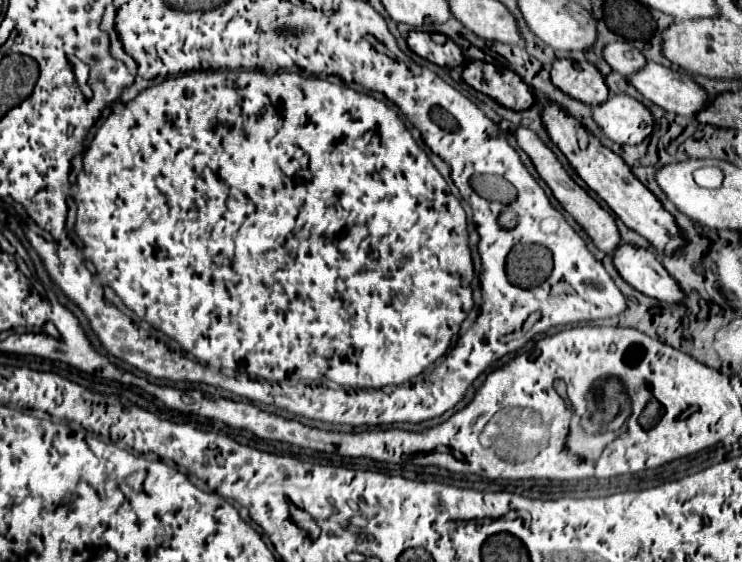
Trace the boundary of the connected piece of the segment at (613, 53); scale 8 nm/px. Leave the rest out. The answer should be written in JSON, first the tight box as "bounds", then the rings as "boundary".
{"bounds":[603,42,647,78],"boundary":[[[629,42],[607,44],[603,48],[603,58],[613,70],[621,72],[627,78],[633,76],[635,72],[639,72],[641,68],[645,68],[645,64],[647,64],[645,56],[635,46],[631,46]]]}

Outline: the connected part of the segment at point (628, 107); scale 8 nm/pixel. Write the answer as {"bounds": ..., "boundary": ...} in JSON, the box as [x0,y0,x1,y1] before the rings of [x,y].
{"bounds":[593,94,655,144],"boundary":[[[611,94],[605,104],[593,110],[593,118],[601,126],[605,136],[617,144],[641,144],[653,132],[653,124],[655,124],[651,112],[641,102],[637,102],[627,94]]]}

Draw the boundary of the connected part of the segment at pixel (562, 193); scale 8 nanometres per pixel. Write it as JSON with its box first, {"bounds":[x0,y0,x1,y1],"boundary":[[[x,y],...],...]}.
{"bounds":[517,126,621,254],"boundary":[[[519,126],[519,128],[517,128],[517,142],[519,142],[519,146],[529,154],[529,158],[533,160],[533,164],[535,164],[539,176],[547,182],[547,186],[551,188],[551,192],[555,194],[555,198],[557,198],[557,200],[561,202],[561,206],[585,228],[585,232],[593,238],[595,246],[597,246],[599,250],[607,252],[607,254],[613,254],[613,252],[617,250],[617,246],[621,244],[621,234],[619,234],[619,228],[617,228],[617,224],[615,224],[615,218],[613,218],[607,210],[603,210],[603,208],[597,204],[597,200],[593,200],[593,198],[587,194],[587,190],[583,190],[579,184],[575,184],[575,180],[567,174],[567,170],[563,168],[563,164],[557,160],[555,152],[553,152],[547,144],[543,144],[543,142],[539,140],[539,136],[537,136],[533,130]]]}

